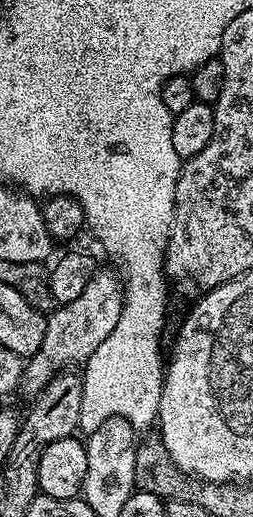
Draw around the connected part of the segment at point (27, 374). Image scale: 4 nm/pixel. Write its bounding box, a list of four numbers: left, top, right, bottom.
[20,271,123,397]

